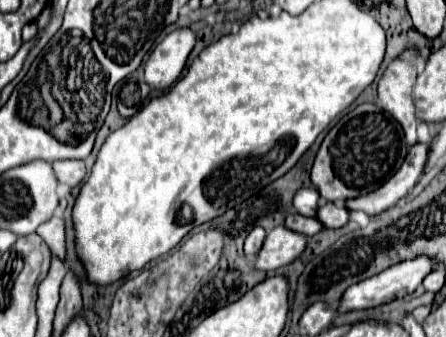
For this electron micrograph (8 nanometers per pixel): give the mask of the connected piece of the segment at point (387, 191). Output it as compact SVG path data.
M417 144L409 150L403 166L395 172L393 178L389 178L381 188L365 194L365 196L359 196L359 198L353 198L353 200L345 200L345 208L347 210L361 210L369 216L373 214L379 214L387 208L391 208L397 200L405 198L407 192L415 186L417 178L421 176L423 172L423 166L425 166L425 156L427 156L427 146L425 144Z

